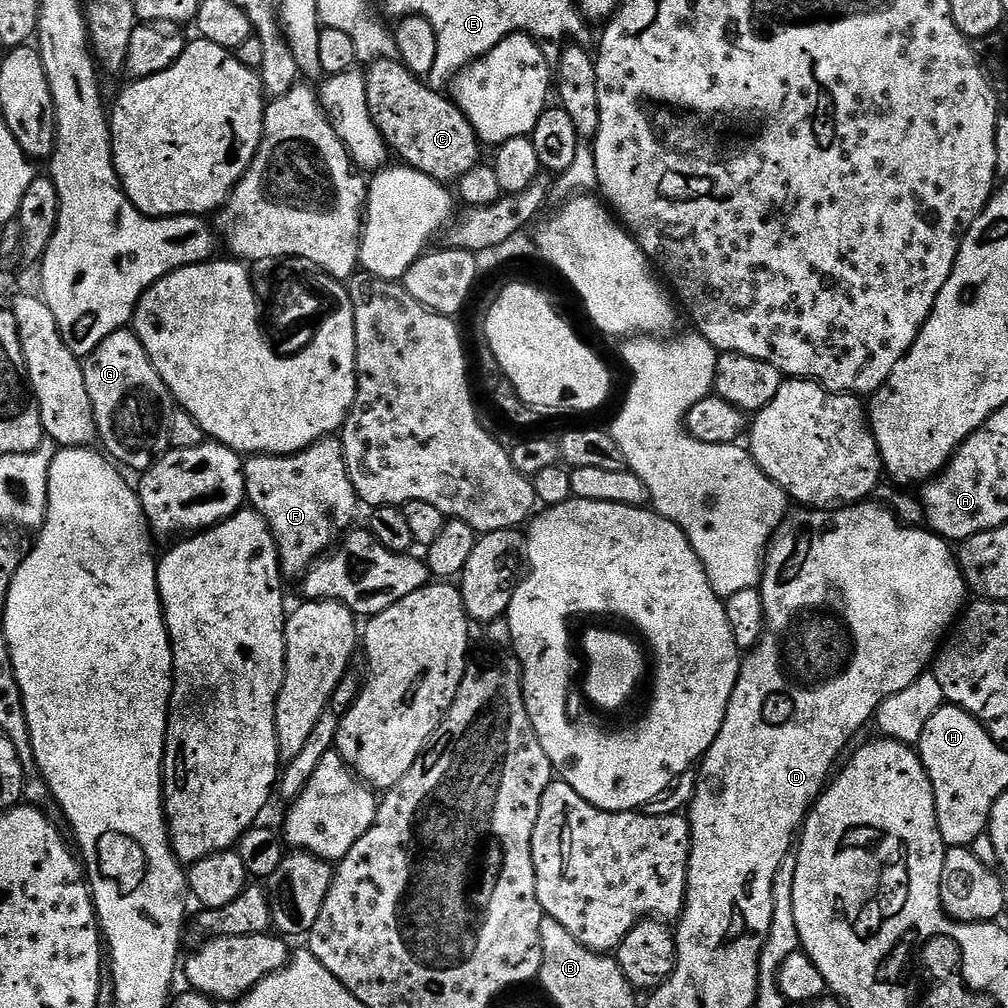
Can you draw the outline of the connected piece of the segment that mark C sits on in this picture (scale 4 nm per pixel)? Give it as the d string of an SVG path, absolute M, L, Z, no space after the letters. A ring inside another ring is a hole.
M403 59L397 60L375 60L367 65L364 72L366 82L366 106L370 106L370 118L374 126L378 126L380 133L384 135L384 142L393 153L401 156L407 167L418 170L430 178L434 178L445 186L455 185L470 170L481 163L482 145L476 137L474 126L462 114L462 110L443 91L429 86L421 77L406 67Z

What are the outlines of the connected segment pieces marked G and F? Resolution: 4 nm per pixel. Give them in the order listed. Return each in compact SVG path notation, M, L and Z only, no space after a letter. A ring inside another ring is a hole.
M121 330L110 334L110 338L102 338L102 342L98 342L98 346L90 355L83 357L84 377L86 378L86 390L90 394L90 402L92 403L92 417L96 420L96 435L99 443L104 443L103 451L117 465L123 466L125 469L133 468L136 474L143 474L148 469L156 465L156 461L169 451L170 448L170 414L174 410L174 401L172 399L172 391L166 386L166 382L162 382L162 378L158 374L158 370L154 370L154 362L150 362L150 358L146 354L146 350L142 346L142 342L136 337L135 332L131 330Z
M340 438L317 440L301 452L289 456L247 457L244 460L244 481L247 503L268 524L279 556L280 570L285 577L303 577L312 563L337 543L338 537L349 527L347 524L351 522L356 508L358 509L356 491L350 482L344 457L344 442Z

